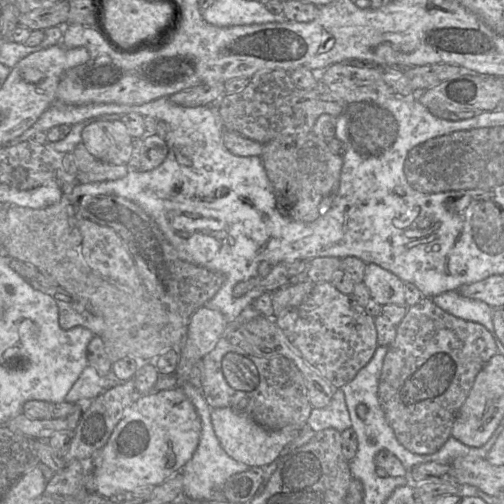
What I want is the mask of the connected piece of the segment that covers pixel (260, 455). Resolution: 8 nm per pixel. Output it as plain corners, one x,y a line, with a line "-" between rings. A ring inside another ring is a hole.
213,408
211,410
212,426
222,448
238,462
248,466
266,466
280,456
286,445
300,433
300,429
286,426
280,430
268,430
255,422
246,413
232,408

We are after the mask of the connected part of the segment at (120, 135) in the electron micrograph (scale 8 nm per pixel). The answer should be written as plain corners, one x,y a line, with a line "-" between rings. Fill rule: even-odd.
100,120
88,124
81,143
97,160
126,165
132,155
134,138
121,120

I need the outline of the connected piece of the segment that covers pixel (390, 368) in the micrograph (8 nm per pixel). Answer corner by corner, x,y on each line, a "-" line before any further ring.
424,297
417,304
408,307
405,317
397,325
397,334
395,340
388,346
388,351
383,361
378,386
379,403
385,414
387,422
393,429
399,443
407,450
416,454
429,455
440,450
446,441
452,436
451,433
454,422
469,395
477,374
481,371
484,365
498,353
499,352
494,337
482,324
473,321
467,321
449,314
435,305
432,299
429,297

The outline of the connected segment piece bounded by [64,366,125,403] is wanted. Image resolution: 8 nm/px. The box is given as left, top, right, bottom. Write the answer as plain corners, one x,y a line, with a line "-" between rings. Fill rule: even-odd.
88,366
70,389
64,402
75,403
79,400
93,400
119,382
125,381
119,381
112,374
101,376
94,368

